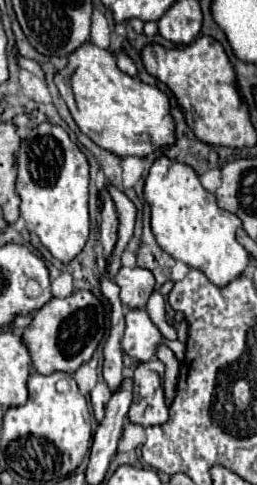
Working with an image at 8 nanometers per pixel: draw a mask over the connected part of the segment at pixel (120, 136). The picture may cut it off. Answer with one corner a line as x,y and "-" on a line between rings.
84,43
70,55
68,65
56,73
54,81
80,131
116,157
148,157
176,143
168,95
120,71
110,51

